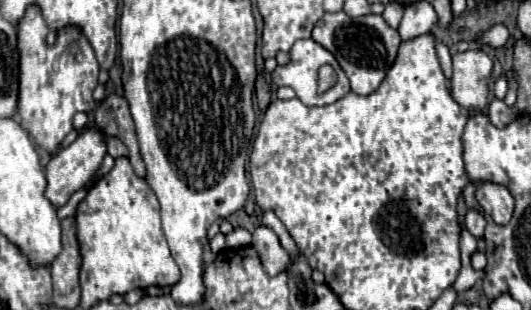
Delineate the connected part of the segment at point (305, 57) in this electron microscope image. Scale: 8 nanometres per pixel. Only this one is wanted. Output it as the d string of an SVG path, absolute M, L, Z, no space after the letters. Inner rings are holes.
M304 38L304 40L294 42L294 46L292 46L290 52L288 52L288 56L290 56L288 64L276 66L276 70L270 74L270 76L272 76L272 82L274 82L276 86L290 86L290 88L294 88L296 96L298 96L306 106L326 106L326 104L332 104L332 102L336 102L338 98L342 98L344 94L350 92L350 82L348 82L344 70L340 68L340 64L336 62L334 54L328 52L328 50L326 50L324 46L320 46L318 42L314 42L312 38ZM322 64L332 64L332 66L336 68L338 82L336 82L336 86L330 88L328 92L318 94L318 68L320 68Z

